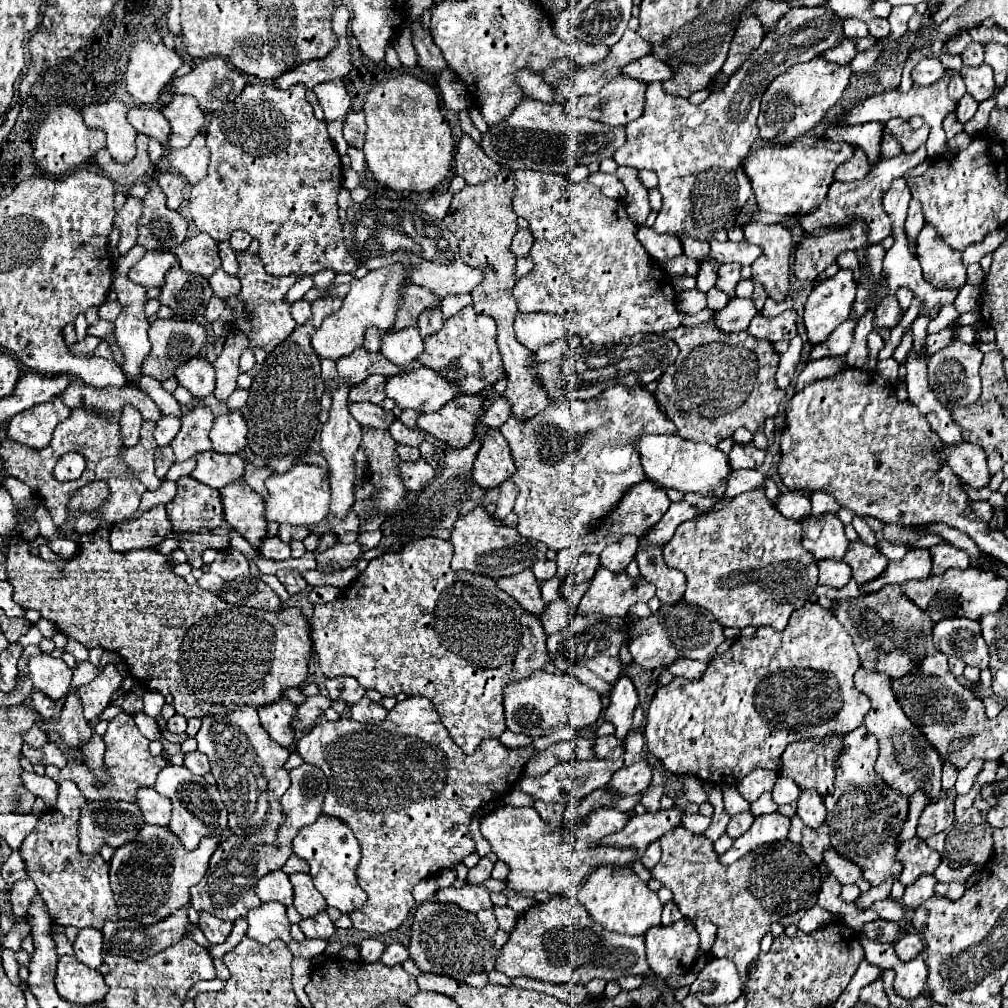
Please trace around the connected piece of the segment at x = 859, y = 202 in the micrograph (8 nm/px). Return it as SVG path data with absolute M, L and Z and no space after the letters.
M922 145L916 153L906 155L902 153L900 157L892 157L888 161L880 161L878 165L872 167L872 171L868 173L868 177L860 179L860 181L852 181L852 183L838 183L834 181L832 187L828 189L828 197L818 205L818 209L814 209L812 213L798 217L798 225L806 231L812 233L824 225L844 225L844 221L856 219L856 217L864 217L864 221L868 221L868 241L880 243L882 239L886 239L892 231L892 221L886 215L884 207L882 207L882 197L888 191L888 187L892 185L892 181L896 177L902 177L906 171L910 171L912 167L920 165L926 161L926 147Z

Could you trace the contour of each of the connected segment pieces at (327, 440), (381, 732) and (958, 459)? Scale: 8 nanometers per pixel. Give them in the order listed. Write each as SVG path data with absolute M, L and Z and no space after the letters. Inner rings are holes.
M342 381L338 385L338 389L332 393L332 407L330 407L330 419L322 425L320 431L320 455L328 461L330 465L330 489L332 489L332 501L330 501L330 513L334 513L336 517L344 517L348 513L348 509L354 505L354 495L352 495L352 487L354 487L354 453L360 447L362 441L362 425L350 415L348 411L348 393L350 393L350 385L346 381Z
M408 697L406 701L396 703L382 723L368 725L346 717L322 721L298 741L296 753L304 763L316 765L324 771L328 777L328 793L324 795L322 815L346 823L354 831L362 851L356 877L368 899L350 913L352 925L356 931L382 935L404 923L414 905L412 889L418 881L434 877L438 871L450 869L474 853L474 841L468 831L474 813L484 803L502 799L516 787L524 765L536 749L532 745L508 749L498 739L490 739L482 741L472 755L466 755L448 737L438 713L432 709L432 703L424 697Z
M964 443L960 445L960 449L952 449L950 445L944 445L940 457L944 457L944 461L948 461L948 465L952 465L956 473L960 473L962 481L974 487L976 491L990 485L992 475L988 473L984 451L978 445Z

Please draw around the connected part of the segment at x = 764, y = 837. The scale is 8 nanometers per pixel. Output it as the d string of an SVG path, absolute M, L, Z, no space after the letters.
M770 813L770 815L760 815L752 823L752 827L734 841L734 845L720 855L722 865L732 865L738 861L744 853L756 849L758 845L772 843L772 841L784 841L790 831L790 819L780 815L780 813Z

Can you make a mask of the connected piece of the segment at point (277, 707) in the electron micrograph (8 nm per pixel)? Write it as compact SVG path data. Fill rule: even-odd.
M280 697L274 703L258 707L262 727L268 731L268 735L276 743L280 743L280 745L284 745L288 749L294 743L294 733L292 733L292 727L290 727L294 711L296 711L296 705L292 705L286 697Z

